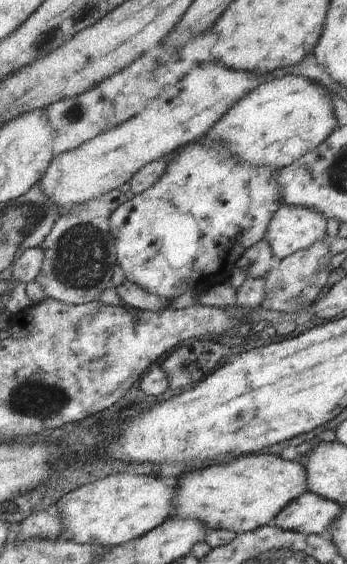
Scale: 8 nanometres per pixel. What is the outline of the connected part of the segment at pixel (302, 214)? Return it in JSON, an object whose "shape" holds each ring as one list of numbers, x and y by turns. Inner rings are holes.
{"shape":[[282,204,270,222,267,242,280,260,327,239,328,217,317,209]]}

